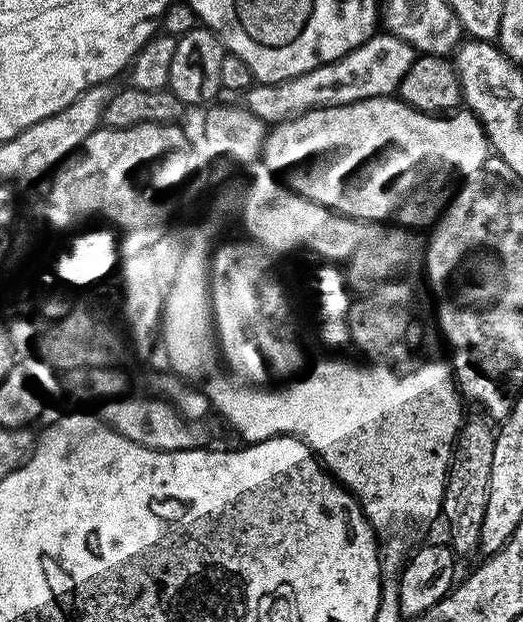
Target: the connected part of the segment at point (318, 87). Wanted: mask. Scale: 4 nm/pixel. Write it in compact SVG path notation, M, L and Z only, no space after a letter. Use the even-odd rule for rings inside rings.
M376 32L364 44L312 72L302 73L290 81L276 85L253 85L245 93L244 104L265 124L282 122L286 118L314 110L316 107L339 106L362 99L389 97L397 93L400 80L411 68L416 51L410 42L389 32Z

